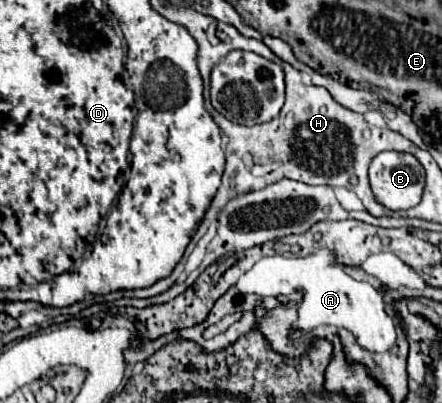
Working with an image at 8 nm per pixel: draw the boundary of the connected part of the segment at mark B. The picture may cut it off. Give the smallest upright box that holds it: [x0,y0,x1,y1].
[370,152,424,210]

